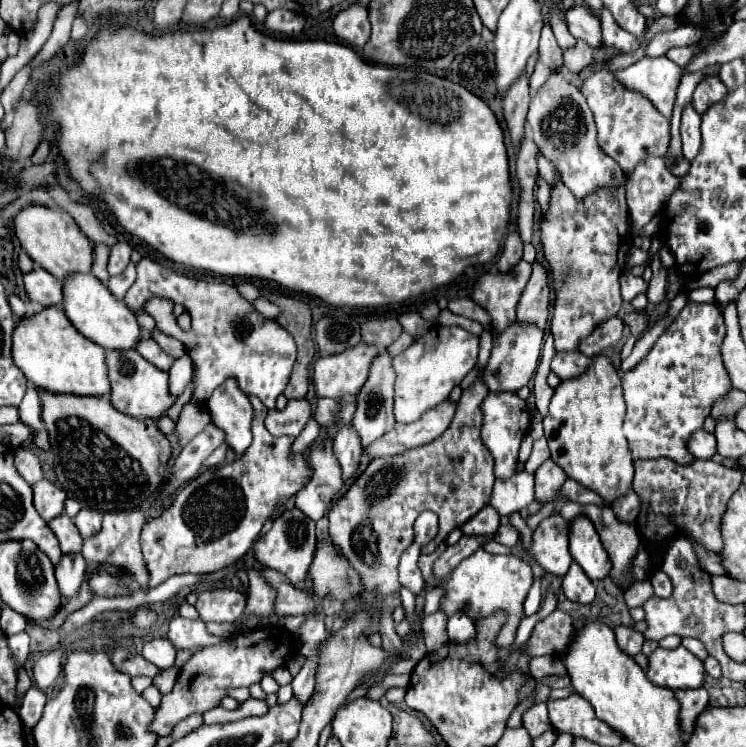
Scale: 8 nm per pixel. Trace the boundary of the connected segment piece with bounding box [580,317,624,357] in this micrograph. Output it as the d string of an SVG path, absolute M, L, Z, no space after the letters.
M618 317L608 319L608 323L600 323L600 327L596 327L596 331L592 331L592 335L588 339L584 339L584 343L580 343L580 351L588 357L600 355L602 351L614 347L624 331L624 323Z

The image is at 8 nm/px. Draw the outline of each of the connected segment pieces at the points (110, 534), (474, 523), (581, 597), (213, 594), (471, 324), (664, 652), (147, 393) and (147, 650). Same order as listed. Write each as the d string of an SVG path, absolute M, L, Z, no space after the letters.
M144 509L108 513L108 515L104 515L102 529L92 539L86 539L84 547L82 547L82 555L88 563L108 563L108 565L128 573L140 585L142 593L148 591L148 581L150 581L150 571L144 563L142 551L140 551L140 531L142 531L144 523L146 523Z
M488 505L480 515L472 517L468 523L464 523L462 533L464 535L480 535L480 533L494 533L500 525L500 515L492 505Z
M578 563L570 565L570 571L562 579L562 591L570 601L592 603L594 599L594 583L586 577Z
M216 587L206 589L198 595L196 611L200 617L210 623L234 623L242 617L246 609L246 595L234 587Z
M448 309L441 310L438 317L438 324L444 326L460 326L467 331L470 331L470 333L474 333L474 335L480 335L480 333L484 331L484 327L482 327L482 325L478 325L476 321L454 315Z
M682 645L676 649L658 647L648 657L646 673L652 683L668 689L696 689L706 677L702 661Z
M134 349L108 351L106 367L108 367L108 379L110 379L110 401L120 413L126 413L132 417L156 419L174 405L176 399L168 395L168 373L156 369L152 363L140 357L140 353L136 353Z
M156 638L144 645L142 656L157 667L165 669L175 664L176 650L168 639Z

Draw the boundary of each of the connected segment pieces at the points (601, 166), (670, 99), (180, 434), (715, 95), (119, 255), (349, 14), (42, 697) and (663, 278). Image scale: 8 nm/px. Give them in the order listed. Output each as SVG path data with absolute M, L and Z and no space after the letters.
M552 75L530 101L528 125L532 141L540 153L552 161L562 183L574 193L576 199L588 197L598 189L616 189L626 183L626 175L620 165L610 159L596 141L596 123L592 111L578 87L568 83L562 75Z
M642 57L634 65L616 73L616 79L646 95L666 119L672 117L680 77L682 69L668 57Z
M186 403L180 415L180 421L176 425L176 437L178 437L178 445L186 447L186 443L198 433L202 431L206 425L211 422L208 411L200 409L198 405Z
M704 77L694 91L692 107L698 115L704 115L710 105L724 101L726 95L728 95L728 89L720 83L718 77Z
M122 241L112 245L110 261L108 261L108 273L110 275L120 275L126 269L126 265L130 263L130 251L132 249L126 243L122 243Z
M350 5L348 9L340 11L334 19L334 33L342 43L360 53L370 37L368 9L362 5Z
M32 685L32 687L26 691L26 697L24 697L24 703L22 703L22 709L20 709L20 719L22 719L22 723L24 723L26 727L32 729L32 727L40 721L42 711L44 711L44 707L46 707L46 701L48 701L46 693L40 691L38 687Z
M658 253L654 255L650 269L652 269L652 279L650 279L650 289L646 295L650 303L658 303L658 301L664 301L668 295L668 271L662 267Z

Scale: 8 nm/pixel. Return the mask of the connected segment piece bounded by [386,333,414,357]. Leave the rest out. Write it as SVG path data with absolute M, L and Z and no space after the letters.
M402 333L402 335L400 335L400 337L398 337L398 339L396 339L388 349L386 349L386 351L388 351L390 355L394 355L394 357L396 357L396 355L400 355L400 353L402 353L402 351L412 343L412 341L414 341L414 337L412 337L412 335Z

